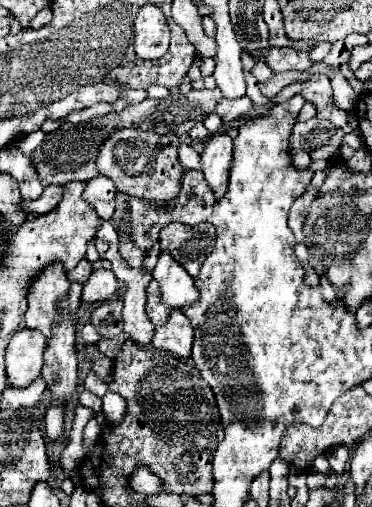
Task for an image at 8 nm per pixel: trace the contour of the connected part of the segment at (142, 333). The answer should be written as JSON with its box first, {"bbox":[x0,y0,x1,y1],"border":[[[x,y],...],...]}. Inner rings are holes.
{"bbox":[103,244,155,346],"border":[[[109,244],[103,260],[111,260],[113,274],[119,280],[127,282],[127,290],[123,294],[123,332],[129,334],[135,344],[147,346],[155,330],[149,316],[145,314],[145,288],[151,282],[151,276],[145,276],[141,268],[129,270],[129,264],[119,256],[117,244]]]}

